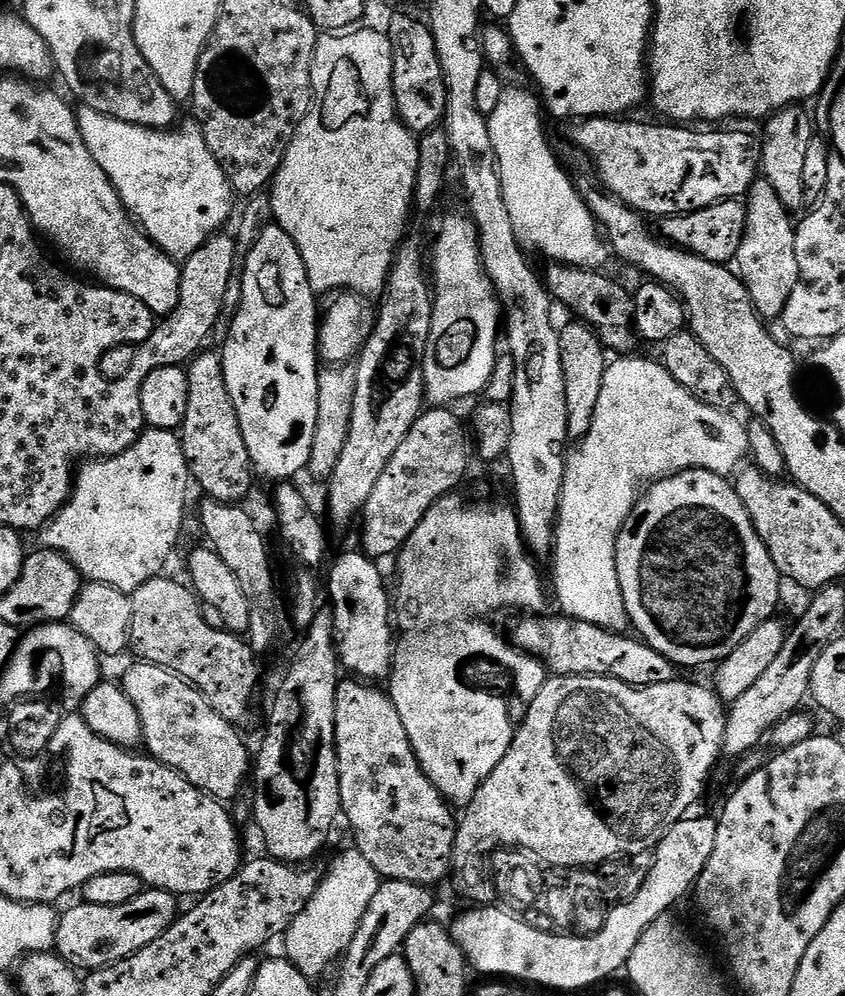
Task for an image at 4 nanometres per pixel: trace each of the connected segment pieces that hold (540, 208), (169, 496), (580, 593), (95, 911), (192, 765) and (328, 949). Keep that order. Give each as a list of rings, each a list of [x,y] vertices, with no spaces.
[[[505,87],[498,102],[498,110],[488,115],[490,142],[496,155],[496,164],[500,167],[500,182],[504,205],[510,214],[510,222],[516,231],[516,239],[525,249],[533,248],[545,256],[545,261],[569,264],[574,268],[599,269],[600,264],[610,260],[610,249],[602,239],[601,229],[592,217],[580,190],[572,185],[572,180],[560,169],[548,140],[544,137],[544,126],[540,122],[542,101],[535,91],[527,92],[524,88]]]
[[[154,428],[145,431],[144,435],[138,438],[138,442],[134,442],[134,446],[130,446],[130,450],[126,450],[120,456],[93,459],[91,462],[85,463],[75,473],[72,495],[68,497],[68,501],[60,509],[60,513],[44,525],[42,531],[39,533],[39,536],[41,535],[39,543],[43,547],[54,549],[55,552],[61,552],[77,568],[85,581],[109,584],[118,589],[119,592],[131,594],[138,590],[138,586],[157,579],[163,573],[160,571],[167,566],[168,559],[171,558],[172,551],[176,548],[176,543],[181,543],[181,532],[186,519],[184,507],[188,504],[188,484],[190,485],[190,473],[188,471],[188,463],[184,457],[184,446],[180,443],[179,435],[167,428]]]
[[[628,354],[609,363],[604,372],[602,394],[598,394],[598,406],[594,406],[594,414],[587,421],[588,433],[580,449],[564,461],[560,508],[556,511],[556,565],[552,568],[552,576],[556,579],[556,600],[563,615],[621,634],[629,631],[630,621],[616,570],[616,536],[642,489],[666,476],[675,476],[691,468],[707,472],[715,470],[720,476],[727,477],[728,468],[739,469],[742,464],[740,459],[749,455],[748,430],[743,419],[740,421],[732,416],[736,414],[731,411],[703,404],[694,394],[674,382],[663,363],[656,361],[655,364],[652,360],[639,360],[638,357]]]
[[[160,888],[141,890],[138,898],[130,898],[130,902],[122,902],[122,906],[94,906],[77,902],[73,908],[59,913],[56,921],[55,955],[61,956],[64,961],[77,970],[95,970],[117,964],[127,956],[133,956],[138,950],[150,946],[150,942],[158,939],[176,921],[178,918],[176,903],[178,900],[173,893],[163,892]]]
[[[143,662],[133,663],[133,668],[125,674],[122,679],[124,693],[134,702],[134,710],[138,710],[138,718],[142,722],[142,734],[144,735],[142,744],[147,755],[152,759],[167,764],[169,768],[176,769],[180,775],[185,776],[198,790],[208,793],[214,799],[221,802],[235,801],[236,795],[240,792],[240,787],[244,784],[244,779],[250,776],[250,752],[244,745],[244,740],[239,736],[237,725],[231,724],[203,694],[193,688],[188,681],[175,672],[166,670],[157,664],[146,664]]]
[[[349,847],[349,852],[336,856],[332,860],[332,869],[321,879],[316,887],[314,898],[306,902],[302,914],[290,925],[282,943],[286,951],[286,958],[295,964],[303,976],[317,978],[328,967],[335,965],[347,952],[358,926],[362,922],[362,914],[370,906],[374,894],[378,894],[378,886],[382,877],[370,861],[361,854],[359,848]]]

